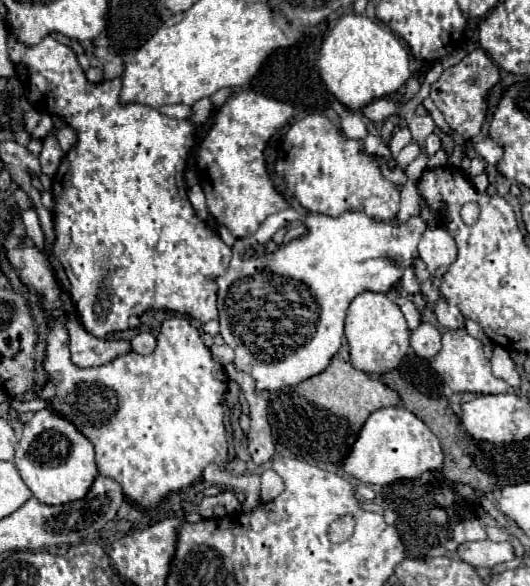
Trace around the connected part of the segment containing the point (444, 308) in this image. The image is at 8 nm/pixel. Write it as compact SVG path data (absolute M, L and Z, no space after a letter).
M439 298L437 300L437 320L441 326L447 326L447 328L463 328L465 318L457 306L451 306L445 298Z

